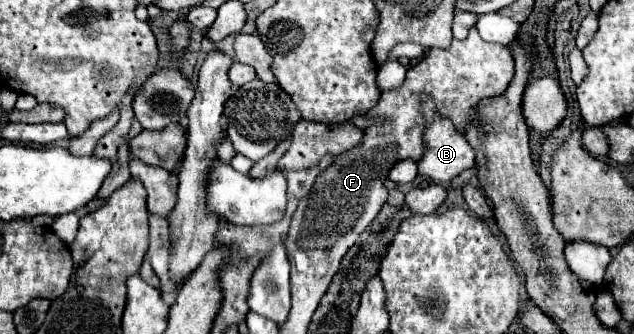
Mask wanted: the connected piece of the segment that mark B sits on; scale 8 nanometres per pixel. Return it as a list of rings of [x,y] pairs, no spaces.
[[[424,95],[422,97],[424,105],[422,105],[422,113],[428,121],[426,125],[426,135],[424,135],[424,143],[426,143],[426,153],[422,155],[422,159],[418,161],[418,171],[420,175],[428,177],[434,183],[450,183],[456,175],[460,175],[464,169],[474,167],[474,149],[470,147],[470,143],[466,141],[464,135],[460,135],[454,125],[450,123],[450,119],[442,119],[436,111],[434,111],[434,103]]]

